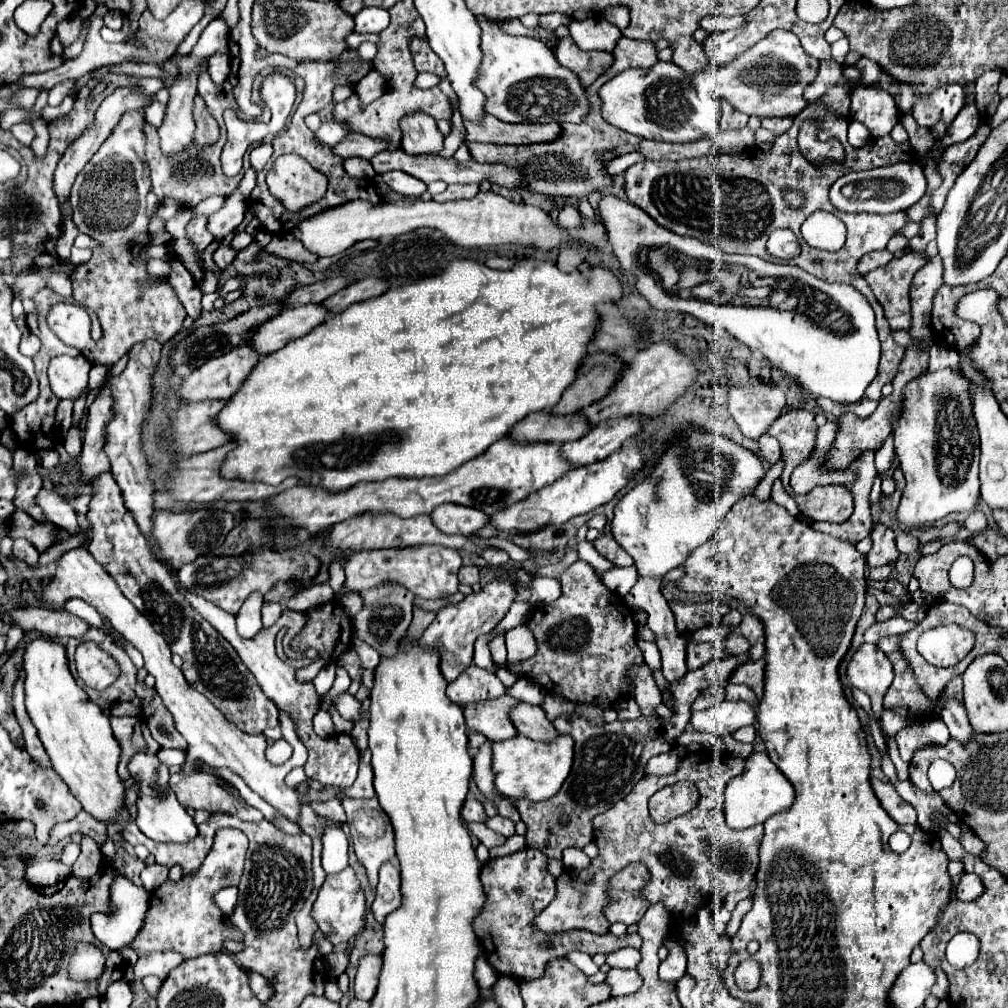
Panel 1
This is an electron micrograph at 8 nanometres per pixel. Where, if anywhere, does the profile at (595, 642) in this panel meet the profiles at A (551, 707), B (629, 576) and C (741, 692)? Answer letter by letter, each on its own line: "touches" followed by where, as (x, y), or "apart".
A: touches (563, 697)
B: touches (605, 586)
C: apart

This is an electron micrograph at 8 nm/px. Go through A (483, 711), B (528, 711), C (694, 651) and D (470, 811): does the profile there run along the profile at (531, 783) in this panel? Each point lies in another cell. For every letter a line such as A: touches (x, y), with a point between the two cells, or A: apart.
A: touches (505, 739)
B: touches (536, 739)
C: apart
D: apart

